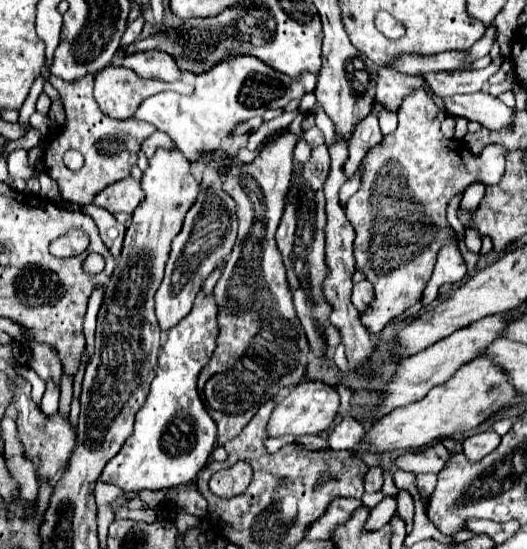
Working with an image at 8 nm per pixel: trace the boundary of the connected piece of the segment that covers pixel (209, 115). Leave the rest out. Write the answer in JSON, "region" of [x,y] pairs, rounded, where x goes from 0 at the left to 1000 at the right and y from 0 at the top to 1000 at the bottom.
{"region":[[[448,100],[440,107],[421,107],[398,129],[372,140],[372,166],[364,177],[338,173],[330,166],[296,169],[258,199],[254,217],[281,220],[304,239],[315,239],[338,264],[338,271],[372,297],[383,279],[417,275],[417,257],[440,242],[440,235],[474,213],[497,209],[509,199],[535,199],[554,180],[573,180],[577,169],[600,158],[600,140],[573,133],[569,148],[493,115],[478,100]]]}

